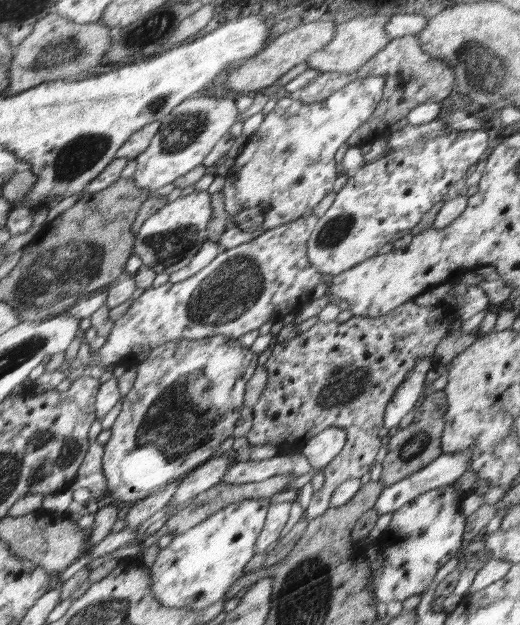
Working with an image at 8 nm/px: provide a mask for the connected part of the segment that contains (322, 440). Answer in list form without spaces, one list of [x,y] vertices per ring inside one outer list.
[[[329,426],[304,443],[301,452],[312,468],[322,470],[342,451],[345,443],[346,432],[337,426]]]

